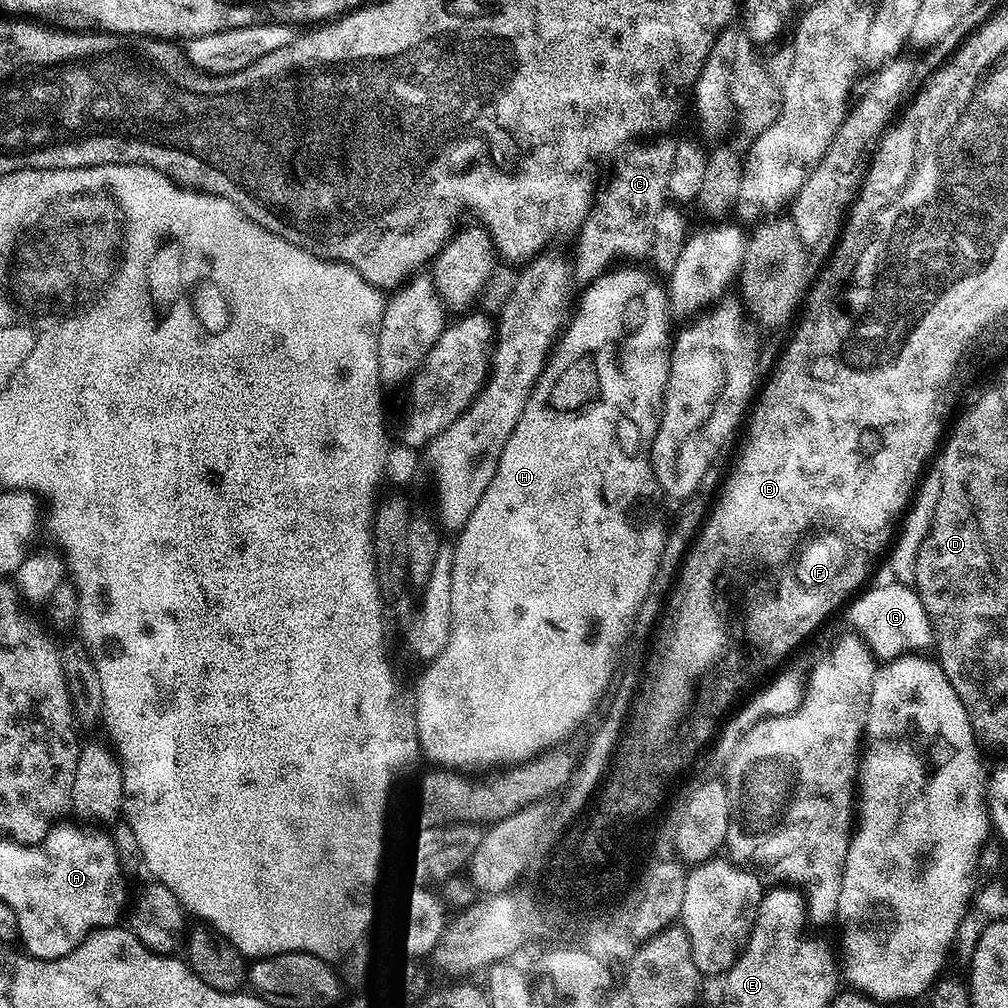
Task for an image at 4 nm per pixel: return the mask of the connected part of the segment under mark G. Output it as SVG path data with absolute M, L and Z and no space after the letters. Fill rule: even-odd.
M895 582L887 583L880 584L869 592L861 591L847 605L849 618L858 628L856 630L864 642L871 648L873 656L880 662L915 653L923 649L920 648L923 644L933 643L932 627L915 587Z

